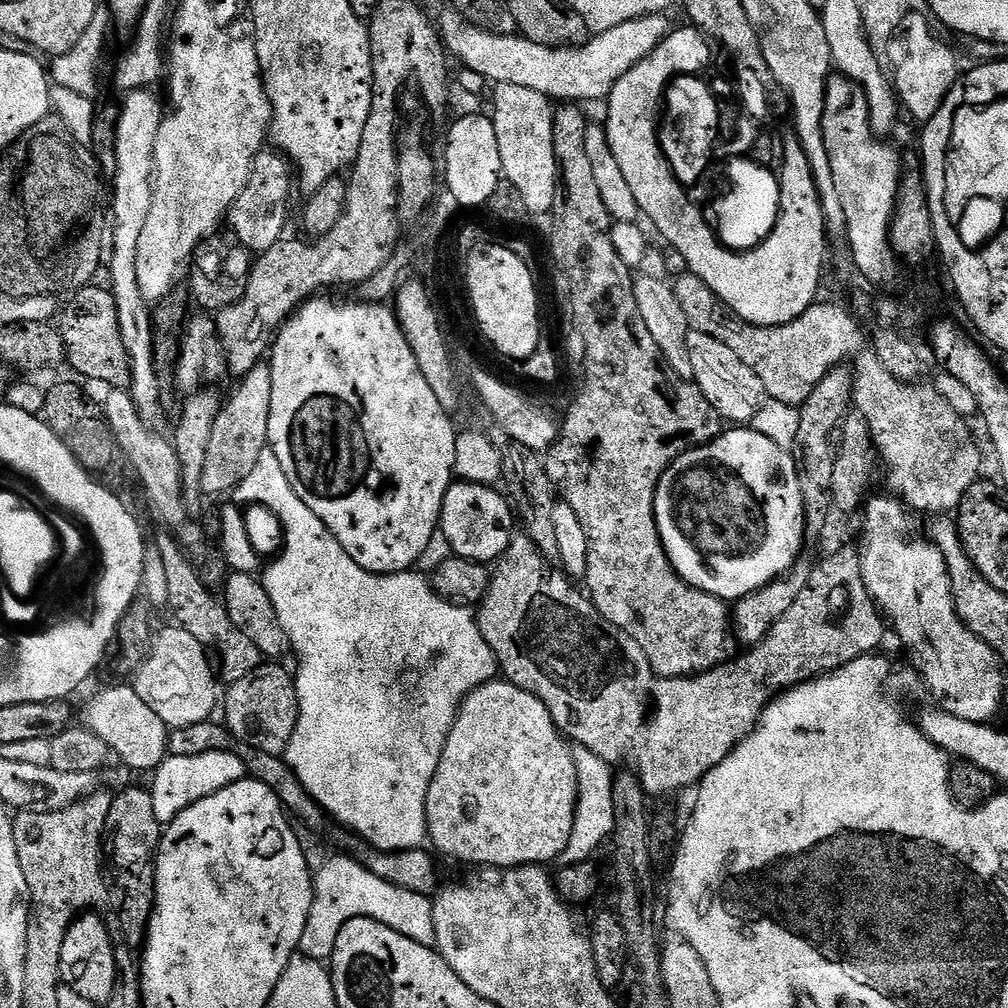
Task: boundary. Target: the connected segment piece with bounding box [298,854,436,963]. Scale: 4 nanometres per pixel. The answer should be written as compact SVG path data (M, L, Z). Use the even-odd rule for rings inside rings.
M334 854L323 864L322 870L314 874L311 910L307 916L306 928L302 932L302 939L299 942L299 953L320 963L329 961L342 926L356 917L366 917L382 922L383 925L390 926L396 933L400 933L420 945L433 947L436 943L432 900L427 895L398 888L398 886L385 882L385 880L381 880L381 878L372 874L357 859Z

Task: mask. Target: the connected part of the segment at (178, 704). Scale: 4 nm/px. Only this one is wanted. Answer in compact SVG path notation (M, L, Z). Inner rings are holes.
M178 626L171 627L155 633L147 660L142 667L135 669L134 687L138 698L142 698L142 702L146 702L150 710L154 710L154 714L173 730L207 721L215 708L217 711L218 681L202 642Z

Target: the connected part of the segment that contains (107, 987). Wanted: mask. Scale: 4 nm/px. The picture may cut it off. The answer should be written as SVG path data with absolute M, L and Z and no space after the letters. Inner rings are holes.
M81 914L66 930L60 955L60 979L63 987L74 990L74 994L82 994L82 998L104 1006L114 994L116 985L116 944L107 926L96 916L99 915Z

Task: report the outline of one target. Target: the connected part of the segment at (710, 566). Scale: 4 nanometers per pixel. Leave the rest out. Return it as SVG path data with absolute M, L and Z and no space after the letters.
M736 426L720 433L716 440L704 444L698 448L691 448L686 454L678 457L673 464L662 474L662 478L656 487L656 497L654 498L654 514L656 515L656 525L658 534L662 538L662 546L674 566L674 570L682 580L690 587L697 588L699 592L705 592L711 596L725 602L735 602L742 599L746 594L756 592L762 586L766 586L772 580L779 580L793 564L796 563L805 547L804 539L804 503L802 502L802 490L798 490L798 474L796 473L796 463L791 451L787 448L779 448L770 438L758 434L751 427Z

